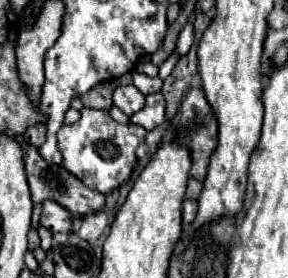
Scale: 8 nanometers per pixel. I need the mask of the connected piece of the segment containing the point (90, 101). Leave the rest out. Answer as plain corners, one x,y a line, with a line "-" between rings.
115,81
99,83
93,89
89,89
89,93
85,93
81,97
81,101
83,101
85,107
109,111
113,107
113,89
115,89

